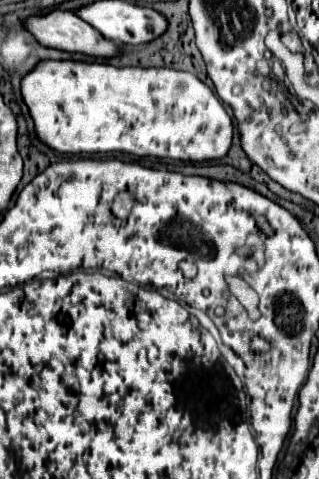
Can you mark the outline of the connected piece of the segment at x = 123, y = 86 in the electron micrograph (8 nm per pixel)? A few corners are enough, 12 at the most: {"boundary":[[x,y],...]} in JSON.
{"boundary":[[44,60],[22,78],[58,152],[218,160],[194,74]]}

